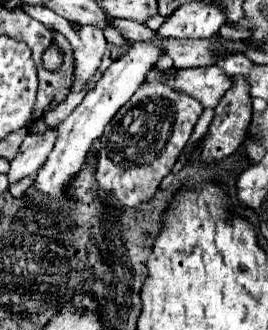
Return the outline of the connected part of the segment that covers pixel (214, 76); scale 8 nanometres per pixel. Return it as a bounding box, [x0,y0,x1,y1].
[147,66,231,108]

